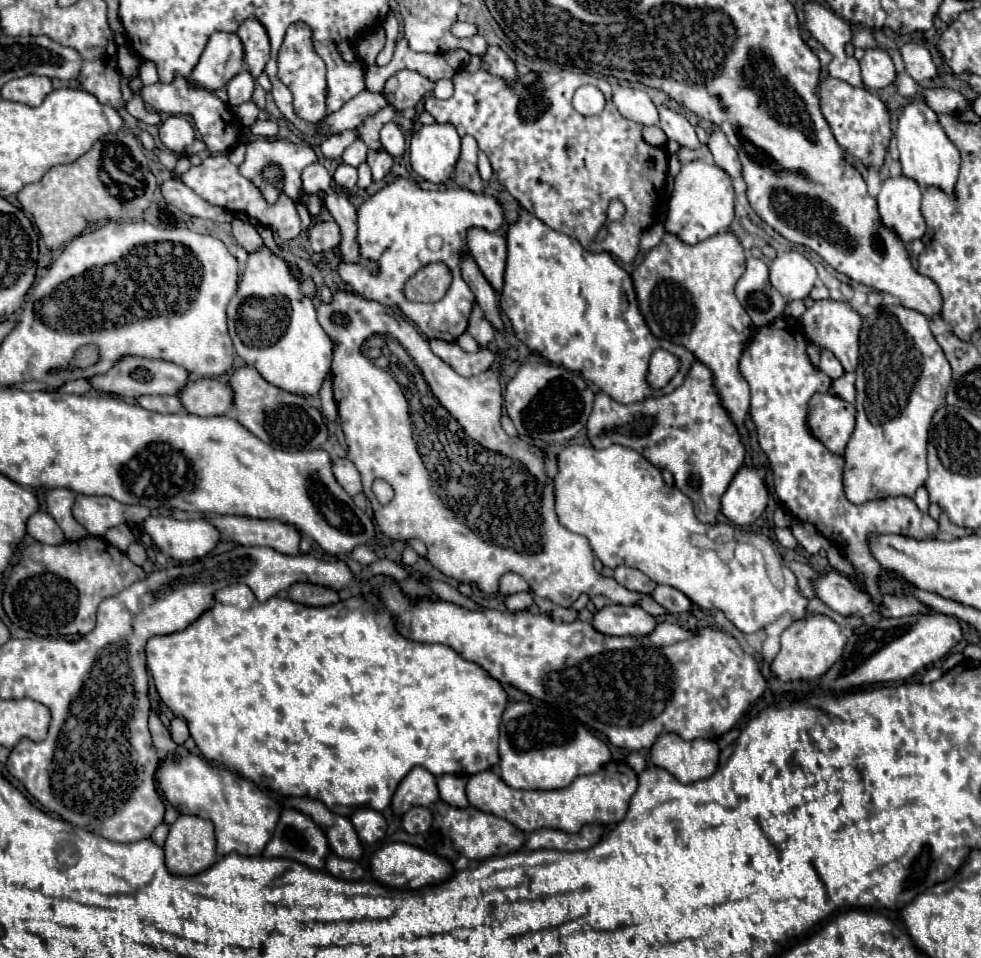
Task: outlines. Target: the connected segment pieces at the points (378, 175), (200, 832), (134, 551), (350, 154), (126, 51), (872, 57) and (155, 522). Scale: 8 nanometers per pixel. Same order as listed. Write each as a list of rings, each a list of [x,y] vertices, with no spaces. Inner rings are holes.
[[[370,150],[366,164],[372,170],[372,178],[382,180],[392,168],[392,156],[386,150]]]
[[[180,814],[170,826],[164,852],[172,874],[190,876],[210,868],[218,860],[214,824],[206,818]]]
[[[130,544],[126,554],[134,564],[144,564],[144,560],[146,560],[146,550],[140,544]]]
[[[358,138],[354,144],[350,144],[350,146],[344,150],[342,162],[344,162],[344,164],[350,164],[350,166],[354,166],[354,168],[358,168],[358,166],[366,160],[366,152],[368,152],[366,144]]]
[[[122,46],[118,50],[118,66],[120,70],[124,72],[124,76],[134,76],[132,80],[132,88],[140,88],[140,78],[138,78],[138,66],[140,66],[140,58],[128,48],[128,46]]]
[[[866,50],[860,60],[862,82],[870,92],[880,92],[896,80],[896,70],[890,56],[882,50]]]
[[[148,516],[144,530],[160,552],[180,563],[192,563],[205,558],[218,544],[218,530],[206,520],[176,520],[166,516]]]

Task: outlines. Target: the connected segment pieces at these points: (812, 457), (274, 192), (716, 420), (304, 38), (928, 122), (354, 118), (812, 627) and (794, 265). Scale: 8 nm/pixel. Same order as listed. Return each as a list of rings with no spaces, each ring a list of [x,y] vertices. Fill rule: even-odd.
[[[780,320],[758,328],[740,358],[740,374],[748,382],[752,394],[750,416],[758,430],[760,448],[770,460],[776,496],[794,518],[814,524],[824,538],[846,554],[846,558],[856,566],[858,574],[868,580],[866,590],[876,602],[882,604],[880,614],[884,618],[900,618],[906,614],[916,614],[918,610],[928,610],[910,596],[888,596],[878,592],[876,580],[884,576],[884,570],[872,558],[866,536],[870,532],[880,532],[904,534],[912,538],[934,538],[938,530],[936,520],[922,514],[914,506],[912,498],[882,498],[860,506],[846,500],[842,492],[844,458],[830,454],[806,426],[806,406],[810,396],[816,392],[828,392],[832,386],[832,380],[810,364],[806,344],[808,340],[802,332],[788,330],[788,324]]]
[[[258,138],[258,140],[250,140],[246,144],[246,160],[238,168],[240,168],[240,174],[244,178],[250,178],[262,190],[262,194],[264,194],[264,198],[268,202],[276,202],[280,192],[284,192],[286,196],[290,196],[296,202],[302,196],[302,192],[300,192],[300,172],[312,162],[316,162],[316,154],[308,144],[292,144],[292,142],[284,142],[284,140]],[[266,166],[276,166],[280,170],[280,174],[282,174],[282,190],[274,188],[272,182],[266,180],[266,176],[264,176]]]
[[[698,360],[690,366],[682,386],[660,398],[646,398],[642,402],[622,406],[608,394],[598,392],[586,428],[588,440],[594,448],[622,444],[638,450],[638,454],[654,466],[672,472],[674,486],[692,500],[696,518],[704,524],[716,524],[720,496],[742,468],[746,454],[740,434],[714,390],[712,372]]]
[[[304,22],[290,24],[282,42],[282,48],[278,52],[278,78],[290,88],[294,94],[294,110],[300,118],[308,122],[318,122],[326,114],[326,102],[324,102],[324,76],[326,76],[326,64],[324,60],[314,52],[312,44],[312,30]]]
[[[914,100],[910,102],[896,128],[896,140],[898,140],[898,150],[900,150],[900,164],[902,164],[902,174],[914,182],[918,182],[922,188],[934,186],[946,194],[954,194],[954,186],[958,180],[960,172],[960,150],[956,144],[944,134],[938,116],[934,110],[930,110],[924,100]]]
[[[364,90],[362,94],[358,94],[350,102],[346,102],[346,106],[342,106],[342,110],[324,118],[320,122],[320,130],[322,130],[322,134],[338,134],[344,130],[354,130],[364,118],[368,118],[370,114],[376,114],[378,110],[382,110],[386,106],[394,108],[394,104],[384,94]]]
[[[806,614],[806,618],[796,620],[788,626],[780,636],[782,648],[772,662],[772,672],[780,680],[814,680],[826,674],[834,662],[842,656],[846,646],[846,636],[842,634],[840,626],[826,614]]]
[[[784,252],[770,264],[770,284],[786,300],[802,300],[816,284],[816,268],[800,252]]]

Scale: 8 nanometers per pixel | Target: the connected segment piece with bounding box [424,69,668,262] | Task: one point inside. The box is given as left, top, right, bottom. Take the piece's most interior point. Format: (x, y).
(563, 167)

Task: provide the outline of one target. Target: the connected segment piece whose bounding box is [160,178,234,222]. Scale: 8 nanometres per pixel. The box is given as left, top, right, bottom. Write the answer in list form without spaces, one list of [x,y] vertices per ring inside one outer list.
[[[166,180],[162,182],[162,196],[166,198],[168,204],[180,208],[182,212],[190,214],[190,216],[198,216],[198,218],[208,218],[208,220],[216,220],[216,222],[232,222],[234,214],[230,214],[224,208],[218,206],[210,206],[208,202],[204,202],[198,194],[194,194],[194,190],[190,190],[184,182],[180,180]]]

